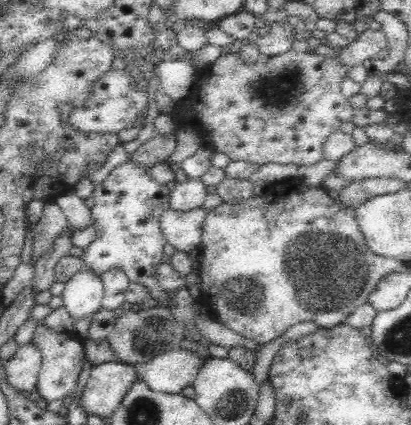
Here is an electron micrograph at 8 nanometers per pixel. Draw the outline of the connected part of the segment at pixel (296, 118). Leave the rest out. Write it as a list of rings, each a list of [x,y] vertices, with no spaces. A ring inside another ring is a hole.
[[[370,28],[357,35],[356,41],[340,51],[338,59],[321,55],[288,51],[283,55],[269,58],[266,63],[244,63],[239,51],[225,49],[221,57],[209,63],[195,84],[189,97],[179,100],[170,113],[179,127],[195,128],[202,142],[211,144],[215,151],[225,153],[230,159],[248,161],[252,164],[281,163],[294,165],[314,165],[322,159],[322,149],[327,137],[339,130],[342,122],[352,122],[356,126],[381,124],[388,119],[384,108],[370,110],[350,106],[340,87],[347,76],[350,66],[361,65],[366,60],[377,58],[377,55],[388,49],[387,36],[381,30]]]

